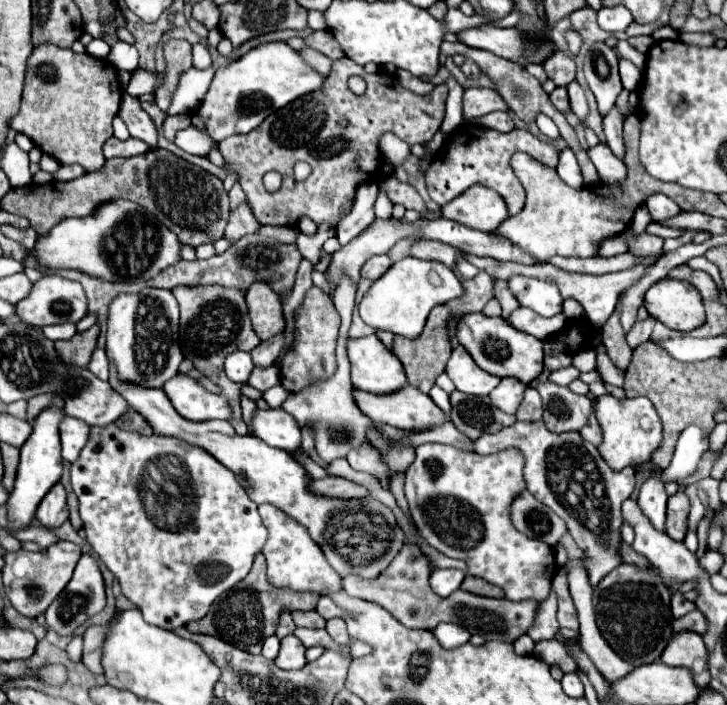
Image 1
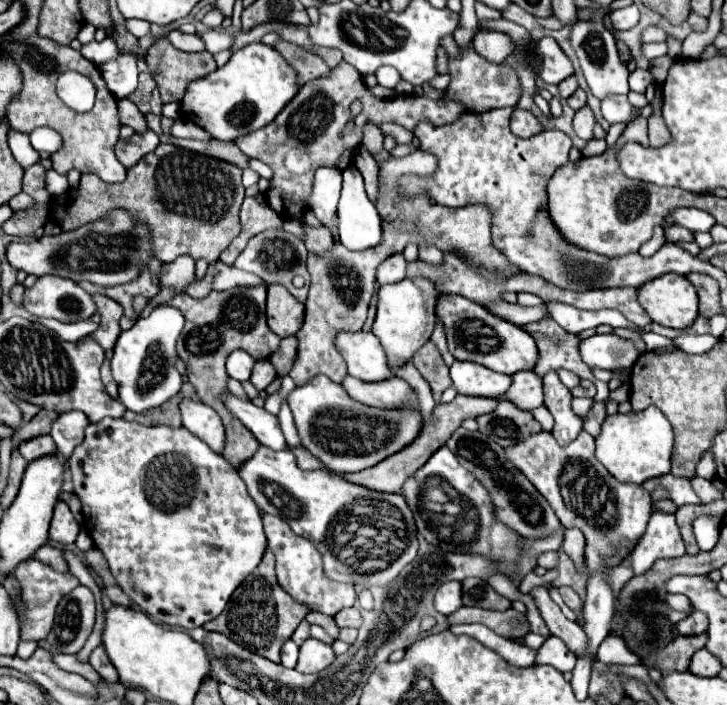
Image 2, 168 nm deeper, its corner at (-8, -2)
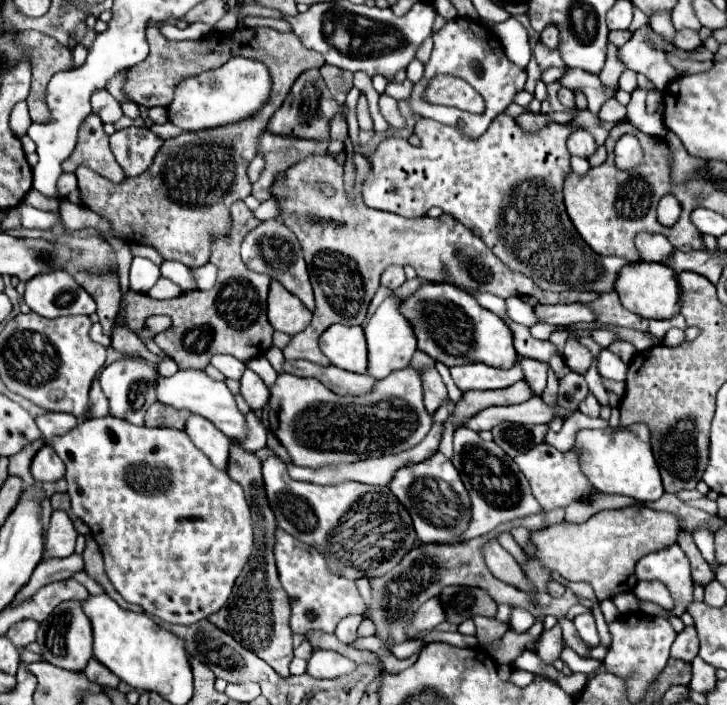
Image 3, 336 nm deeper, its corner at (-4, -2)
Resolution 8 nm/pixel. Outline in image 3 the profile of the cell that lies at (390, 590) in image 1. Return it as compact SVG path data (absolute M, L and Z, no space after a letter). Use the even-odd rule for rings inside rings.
M474 616L472 618L474 624L476 624L476 636L478 636L478 642L480 644L486 644L486 642L492 642L492 640L498 640L502 638L512 626L510 624L504 624L496 618L486 618L486 616Z

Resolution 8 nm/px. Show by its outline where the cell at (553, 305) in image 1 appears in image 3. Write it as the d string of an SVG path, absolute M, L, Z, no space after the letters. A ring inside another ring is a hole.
M568 330L568 332L570 332L572 336L568 338L562 356L564 356L564 362L568 364L570 370L582 374L584 370L588 370L588 366L590 366L594 360L594 356L586 347L578 342L578 338L574 336L574 330Z

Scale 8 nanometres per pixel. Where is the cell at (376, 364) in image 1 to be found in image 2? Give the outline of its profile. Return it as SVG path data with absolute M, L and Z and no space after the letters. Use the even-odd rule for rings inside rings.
M338 332L344 334L338 340L338 352L342 354L348 374L364 382L380 382L392 376L386 364L382 344L372 332Z

